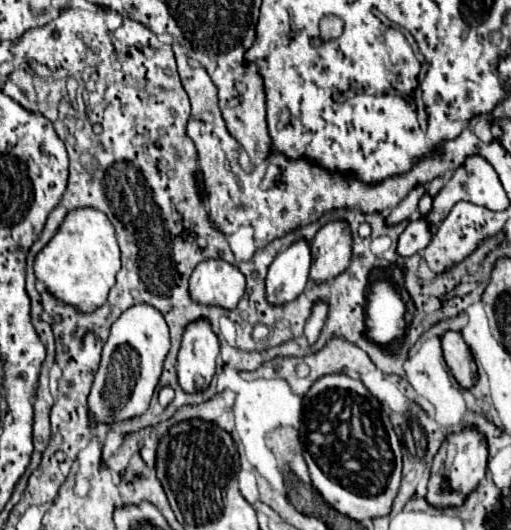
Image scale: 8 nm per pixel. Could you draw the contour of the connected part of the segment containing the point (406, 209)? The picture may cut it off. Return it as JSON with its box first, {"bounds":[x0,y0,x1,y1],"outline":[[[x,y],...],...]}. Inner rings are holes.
{"bounds":[384,186,424,226],"outline":[[[422,186],[414,188],[394,210],[390,210],[390,212],[386,214],[386,218],[384,218],[386,226],[394,226],[394,224],[400,224],[402,220],[414,218],[416,212],[418,212],[418,198],[422,196],[422,192],[424,192]]]}

